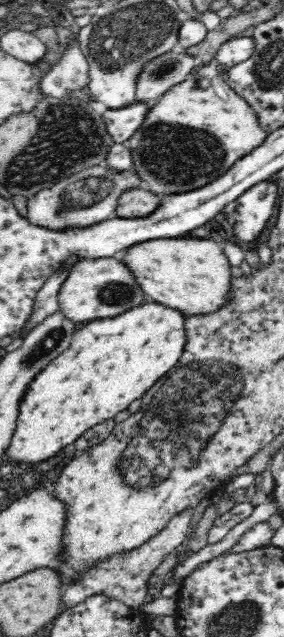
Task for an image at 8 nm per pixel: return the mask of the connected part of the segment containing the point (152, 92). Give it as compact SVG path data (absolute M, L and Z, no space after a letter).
M176 43L172 51L154 56L144 65L136 81L136 101L153 103L168 89L182 83L193 71L196 71L194 57Z

